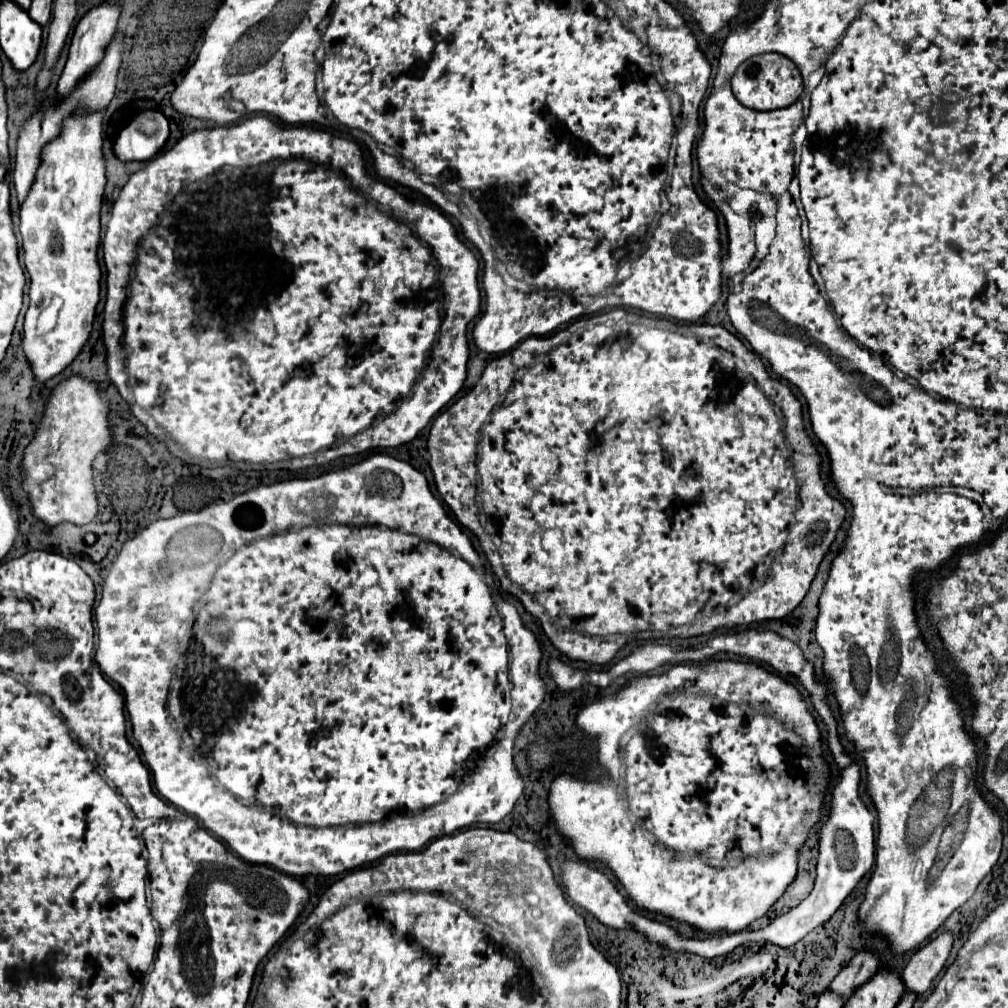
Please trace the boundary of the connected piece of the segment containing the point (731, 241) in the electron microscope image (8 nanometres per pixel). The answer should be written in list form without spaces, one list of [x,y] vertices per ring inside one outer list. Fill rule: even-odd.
[[[702,180],[702,188],[710,202],[724,214],[726,230],[728,230],[728,258],[724,262],[724,272],[734,276],[750,266],[750,258],[754,258],[754,226],[752,220],[746,216],[738,216],[724,204],[724,194],[716,190],[712,184]]]

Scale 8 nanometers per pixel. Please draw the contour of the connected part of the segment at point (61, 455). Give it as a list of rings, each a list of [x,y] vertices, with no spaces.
[[[72,376],[64,382],[60,382],[48,404],[42,418],[42,424],[30,442],[30,446],[24,452],[24,470],[26,478],[22,480],[22,488],[30,496],[32,512],[36,518],[46,522],[48,526],[56,526],[62,522],[72,524],[88,524],[98,514],[98,500],[92,486],[92,458],[98,452],[105,452],[113,442],[110,425],[108,422],[108,402],[100,396],[100,386],[96,382],[90,382],[80,376]]]

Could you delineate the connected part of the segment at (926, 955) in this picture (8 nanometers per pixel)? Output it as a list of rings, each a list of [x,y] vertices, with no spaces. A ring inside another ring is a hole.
[[[944,932],[934,940],[930,940],[920,950],[916,950],[916,954],[912,954],[908,966],[902,972],[904,990],[912,994],[924,994],[930,988],[932,980],[944,968],[950,948],[952,948],[952,934]]]

